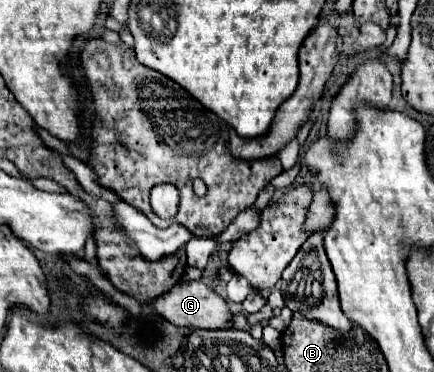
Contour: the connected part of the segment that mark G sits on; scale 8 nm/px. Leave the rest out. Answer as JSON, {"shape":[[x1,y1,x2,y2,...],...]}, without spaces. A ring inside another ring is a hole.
{"shape":[[198,280,180,282,178,286,174,286,174,290,170,290,170,294,164,294,162,298,158,298,158,302,150,302,150,304,162,318,166,318,174,326,228,328,230,320,232,320,232,312,228,308,228,304,214,290,210,290,206,284,202,284]]}

